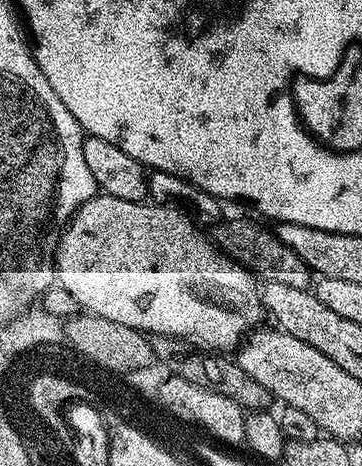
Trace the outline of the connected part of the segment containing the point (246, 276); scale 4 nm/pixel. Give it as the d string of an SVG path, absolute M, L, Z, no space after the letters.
M96 195L75 211L61 230L62 238L61 233L57 238L57 284L95 317L124 323L147 335L176 337L207 351L237 350L244 335L263 324L260 285L255 274L221 253L201 231L181 208Z

